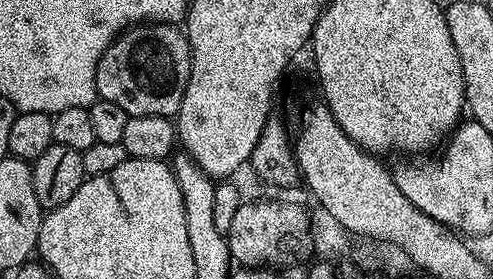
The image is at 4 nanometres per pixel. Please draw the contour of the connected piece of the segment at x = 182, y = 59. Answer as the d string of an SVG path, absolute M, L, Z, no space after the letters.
M139 23L115 37L96 67L96 91L101 100L124 107L130 117L160 115L173 118L190 78L190 41L177 24Z

